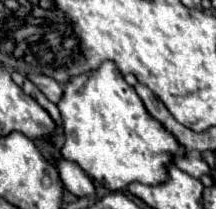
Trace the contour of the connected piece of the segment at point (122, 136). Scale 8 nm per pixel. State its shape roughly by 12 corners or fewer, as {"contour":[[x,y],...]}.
{"contour":[[114,63],[66,83],[62,157],[122,191],[186,147]]}

